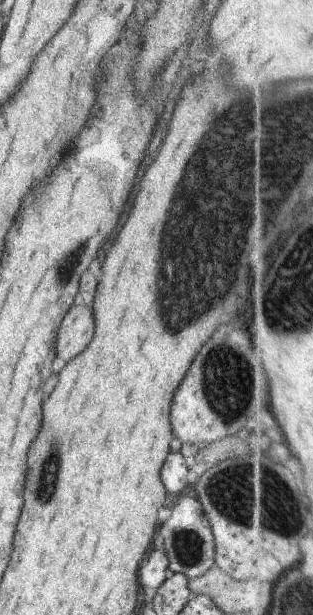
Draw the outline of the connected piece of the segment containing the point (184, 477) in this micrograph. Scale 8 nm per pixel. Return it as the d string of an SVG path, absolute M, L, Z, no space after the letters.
M168 452L165 463L161 465L161 483L165 485L167 493L178 497L191 489L192 476L185 466L185 460L179 452Z

